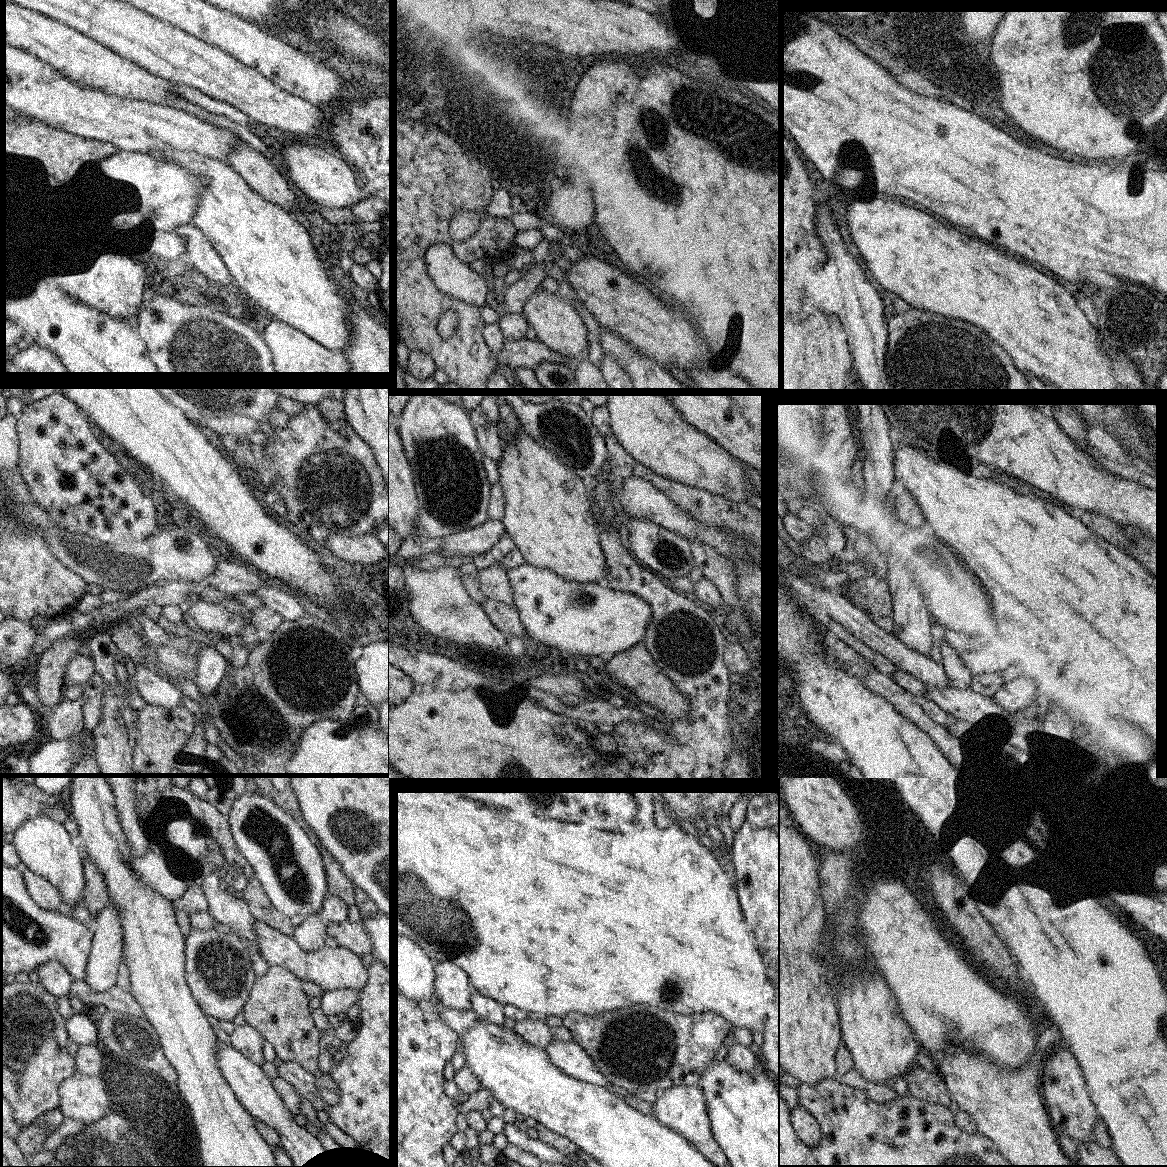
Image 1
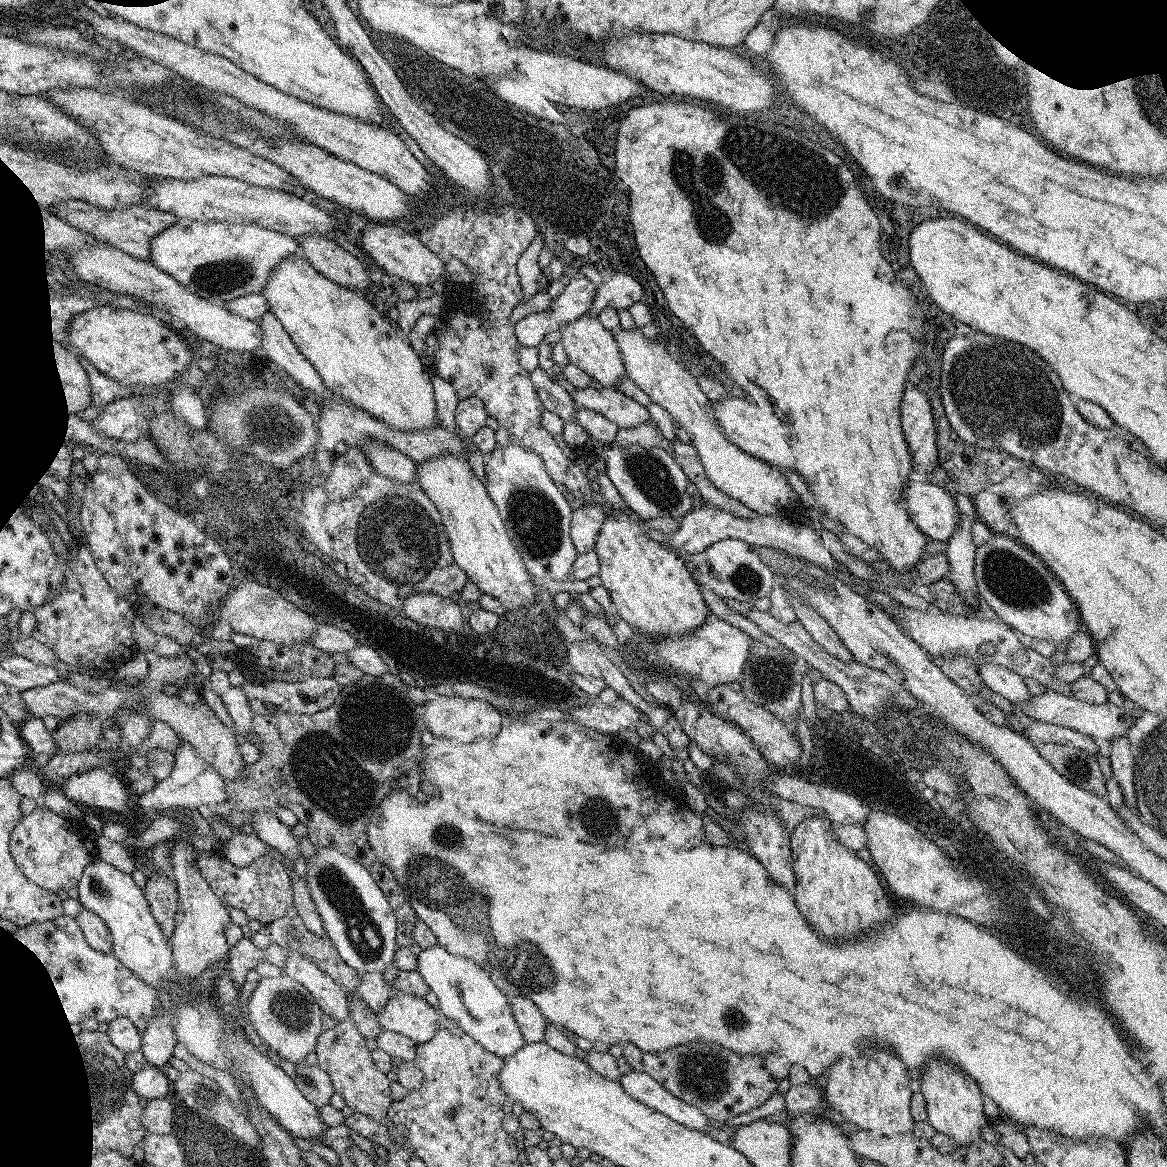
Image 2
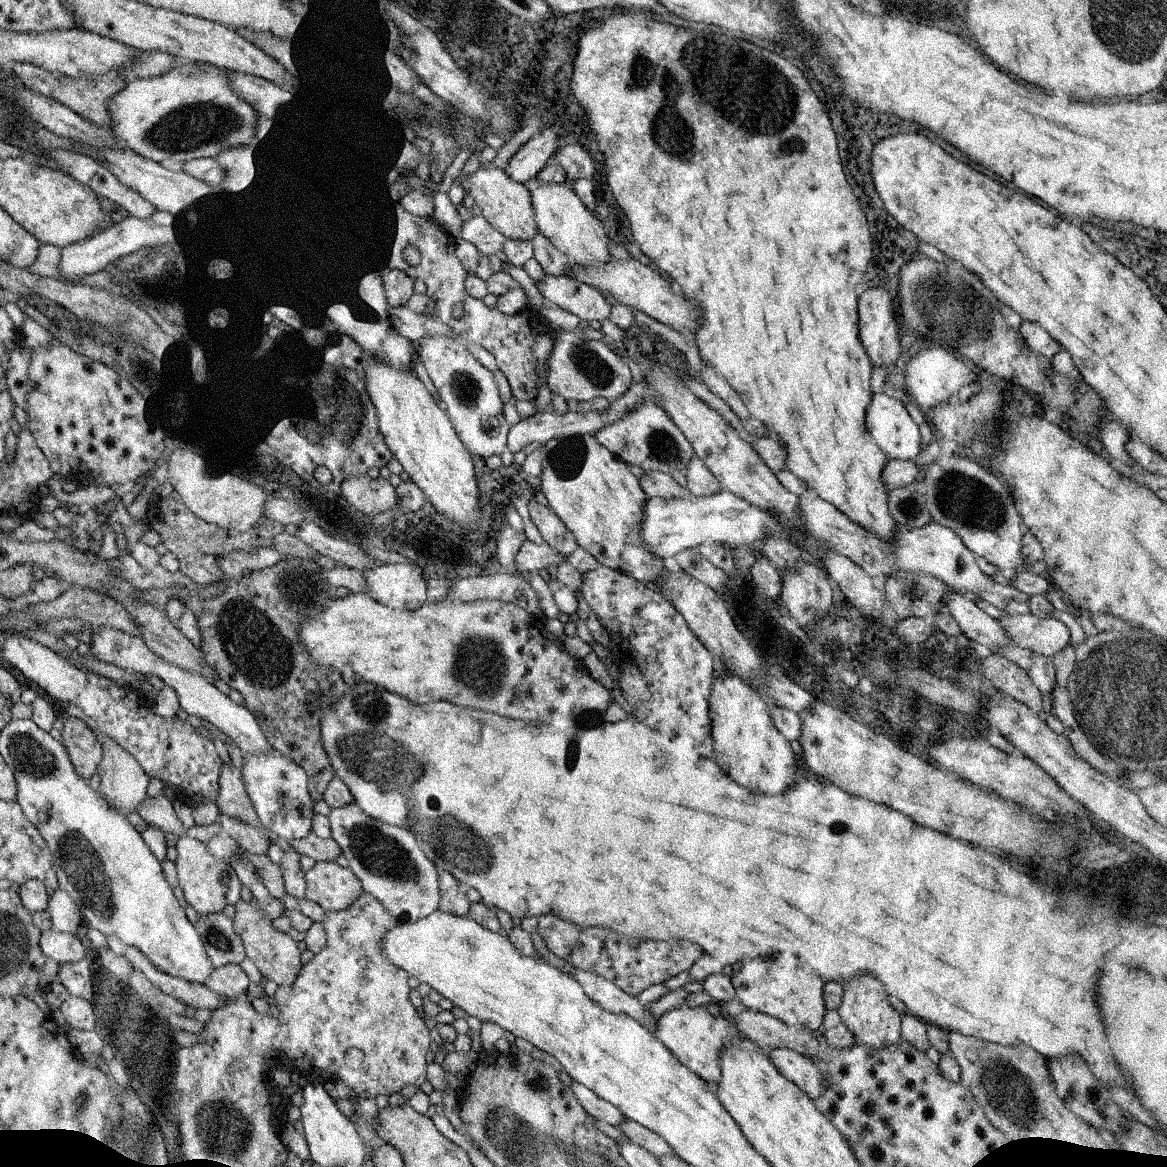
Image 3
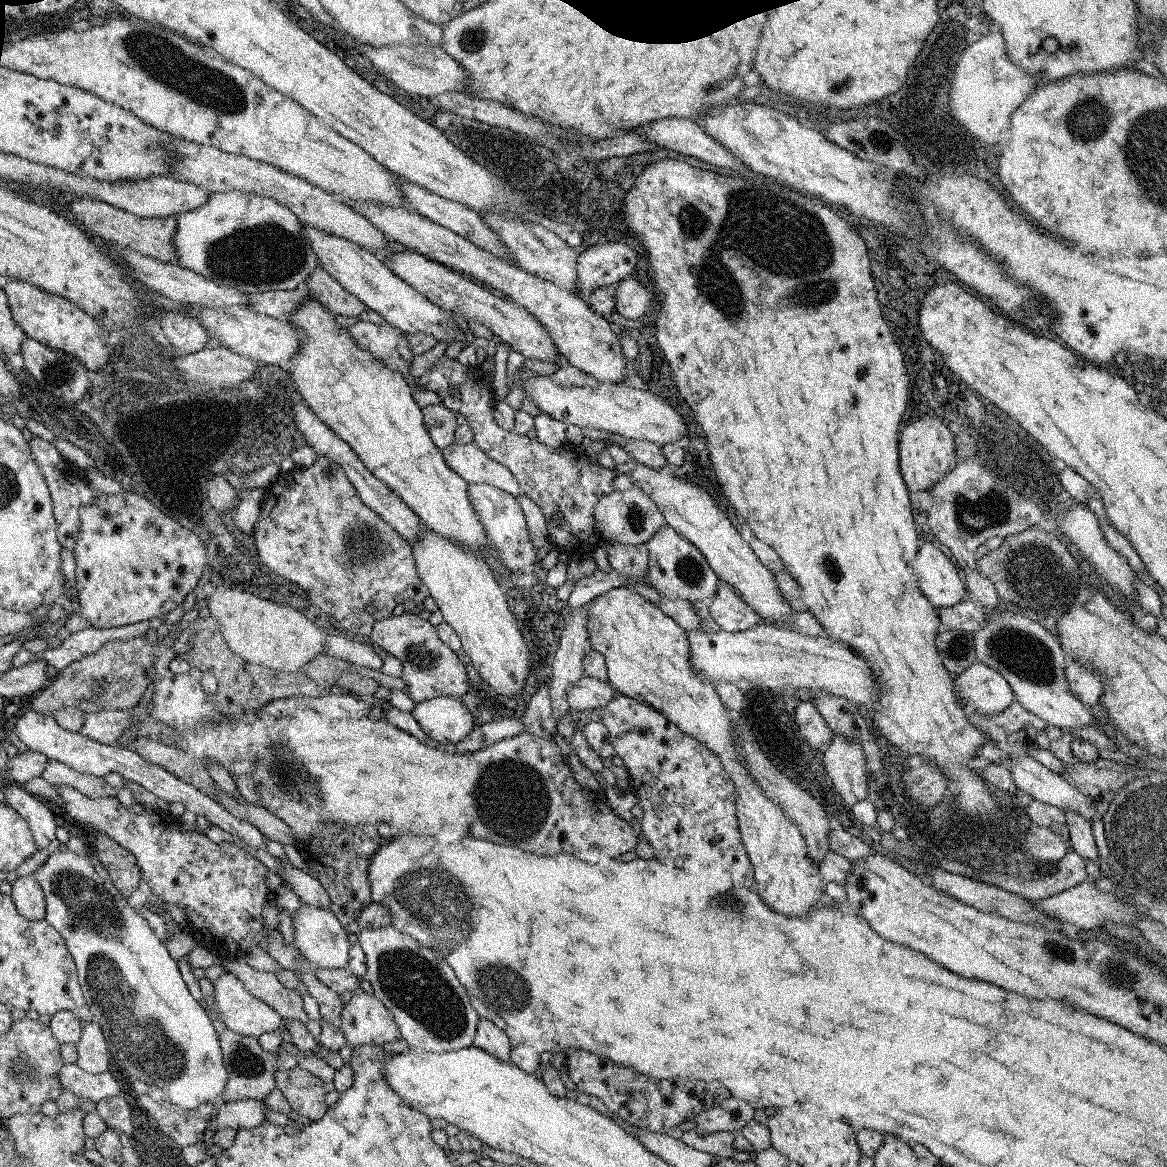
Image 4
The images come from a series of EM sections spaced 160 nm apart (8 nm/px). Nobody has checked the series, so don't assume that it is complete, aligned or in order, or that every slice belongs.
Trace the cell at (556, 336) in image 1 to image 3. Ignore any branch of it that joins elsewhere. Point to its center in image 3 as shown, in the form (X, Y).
(508, 205)

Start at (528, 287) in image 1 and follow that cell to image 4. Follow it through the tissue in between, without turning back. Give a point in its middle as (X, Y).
(633, 301)

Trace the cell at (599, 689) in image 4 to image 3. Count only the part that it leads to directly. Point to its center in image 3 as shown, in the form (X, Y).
(531, 558)

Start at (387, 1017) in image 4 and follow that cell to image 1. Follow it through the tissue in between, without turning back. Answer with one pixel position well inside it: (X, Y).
(333, 969)

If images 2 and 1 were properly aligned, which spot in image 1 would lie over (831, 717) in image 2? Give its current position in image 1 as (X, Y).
(748, 682)

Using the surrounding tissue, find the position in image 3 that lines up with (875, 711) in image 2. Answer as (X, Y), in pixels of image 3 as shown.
(797, 594)

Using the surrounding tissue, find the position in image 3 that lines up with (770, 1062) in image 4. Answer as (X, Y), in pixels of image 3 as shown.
(739, 921)

